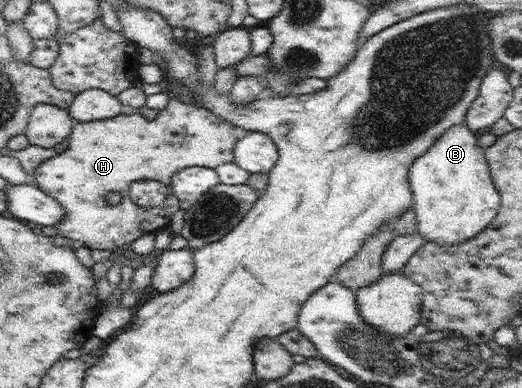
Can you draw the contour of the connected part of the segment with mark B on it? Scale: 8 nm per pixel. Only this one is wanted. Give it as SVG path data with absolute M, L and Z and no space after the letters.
M466 122L446 129L445 133L421 157L418 157L415 163L412 163L409 170L409 185L418 232L424 241L434 241L437 245L459 245L475 237L495 219L501 205L484 149L478 144L478 134L471 131Z

